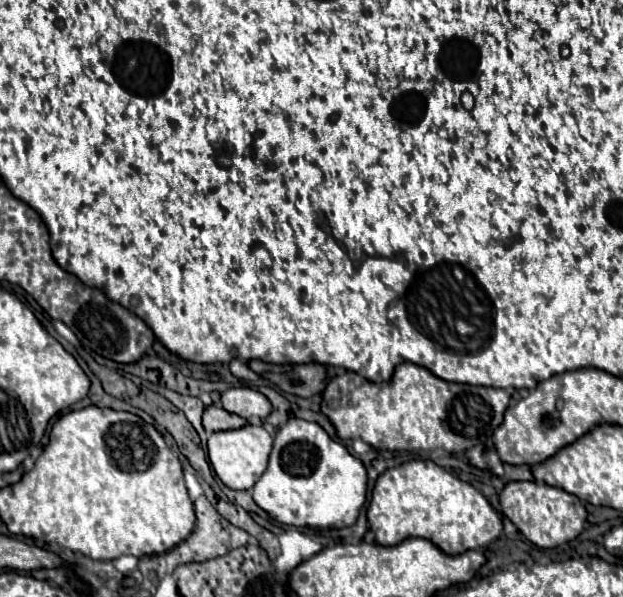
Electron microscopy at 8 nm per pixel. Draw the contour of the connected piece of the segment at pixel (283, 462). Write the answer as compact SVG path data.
M291 419L277 431L269 467L253 487L253 501L277 523L311 529L353 525L365 499L367 471L363 463L333 441L321 425L305 419Z

